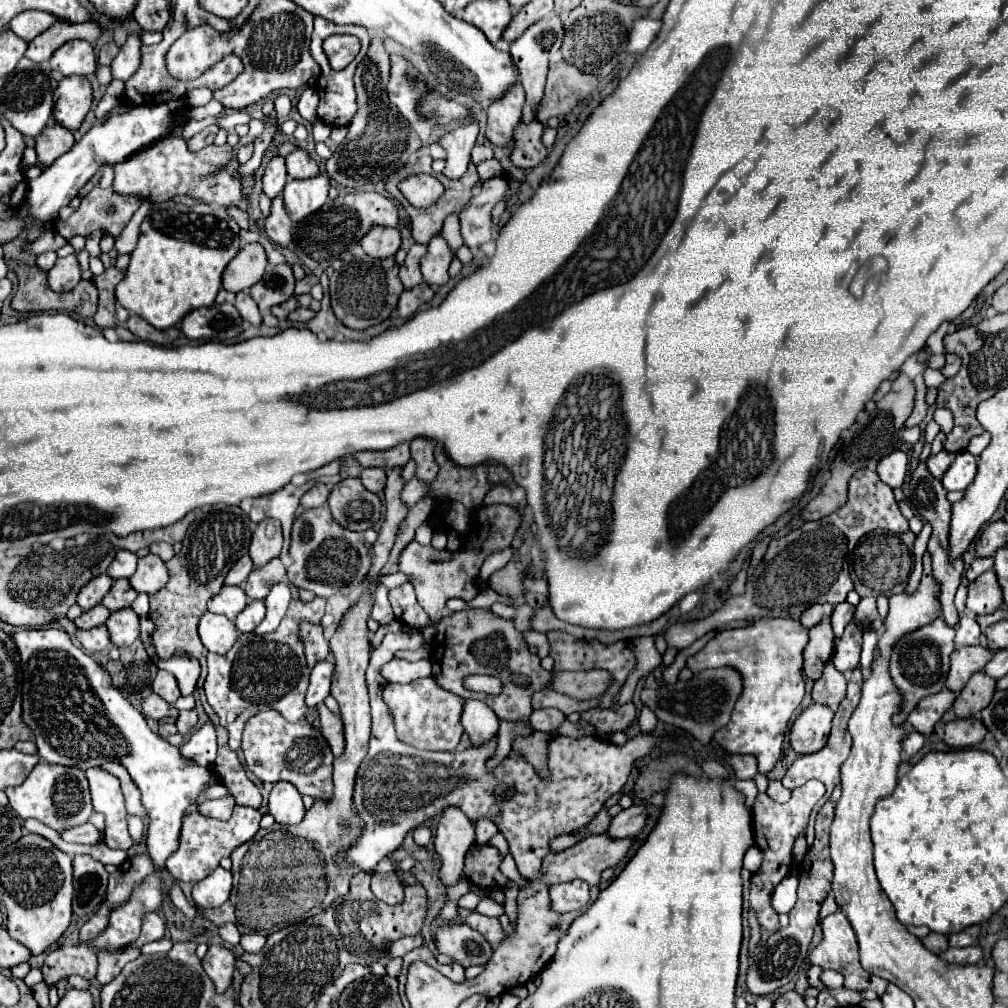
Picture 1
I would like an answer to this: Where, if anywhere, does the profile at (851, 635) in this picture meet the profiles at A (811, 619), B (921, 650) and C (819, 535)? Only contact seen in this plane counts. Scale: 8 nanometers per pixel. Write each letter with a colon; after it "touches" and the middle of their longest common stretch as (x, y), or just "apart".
A: apart
B: apart
C: apart

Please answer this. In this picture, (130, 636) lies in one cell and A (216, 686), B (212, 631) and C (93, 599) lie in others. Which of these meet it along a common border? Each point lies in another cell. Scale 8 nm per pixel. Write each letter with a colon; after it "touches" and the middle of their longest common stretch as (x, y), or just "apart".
A: apart
B: apart
C: apart

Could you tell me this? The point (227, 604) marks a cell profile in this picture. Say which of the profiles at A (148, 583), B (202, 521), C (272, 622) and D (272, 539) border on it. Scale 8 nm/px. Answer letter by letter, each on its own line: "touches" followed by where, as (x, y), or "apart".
A: apart
B: touches (213, 597)
C: apart
D: apart

